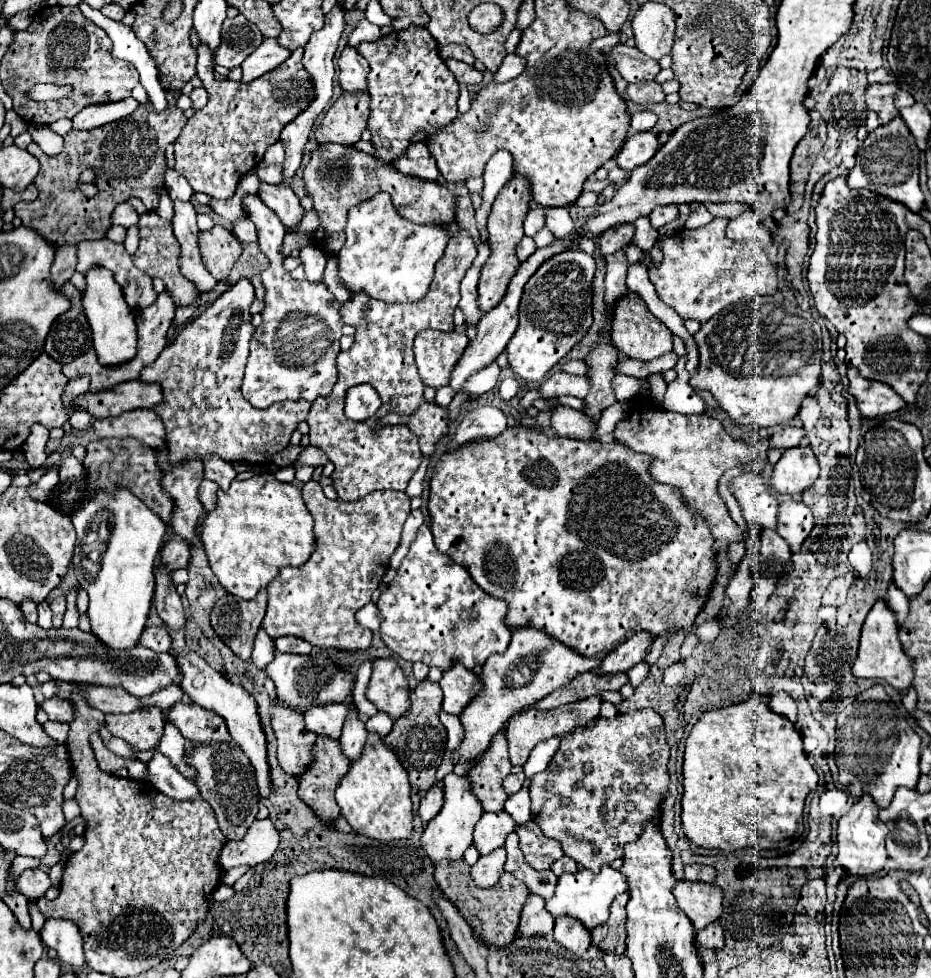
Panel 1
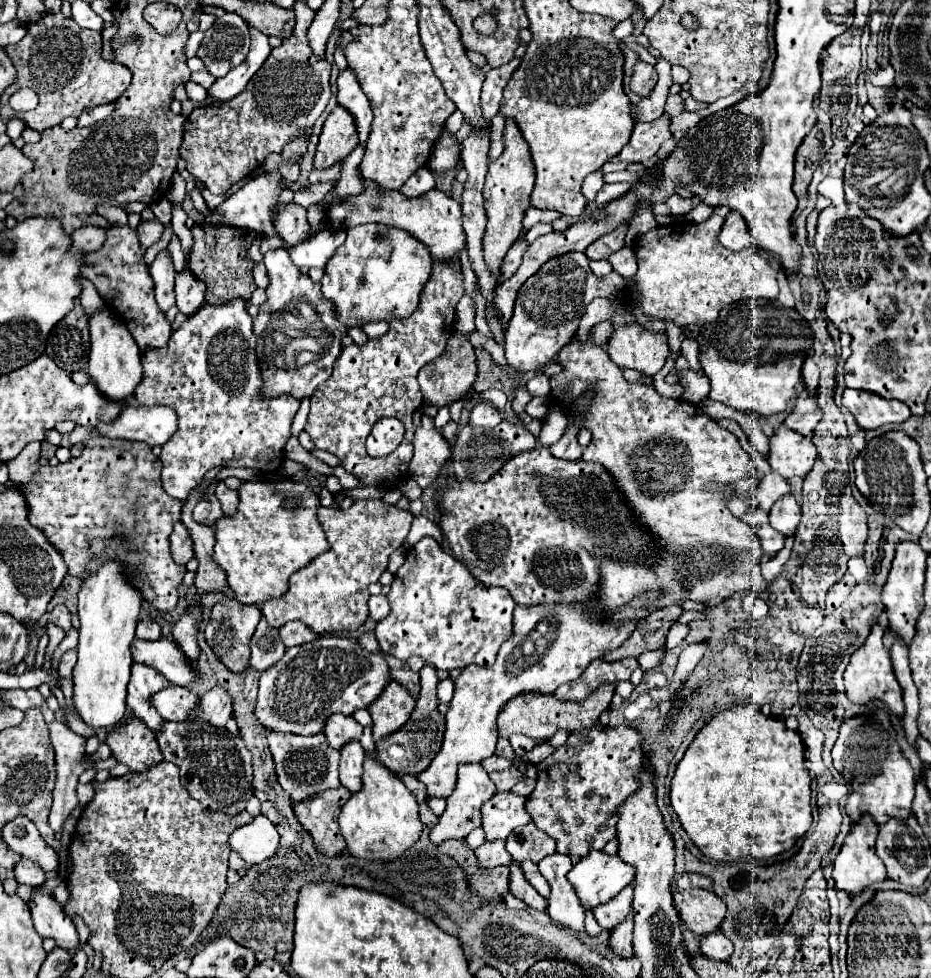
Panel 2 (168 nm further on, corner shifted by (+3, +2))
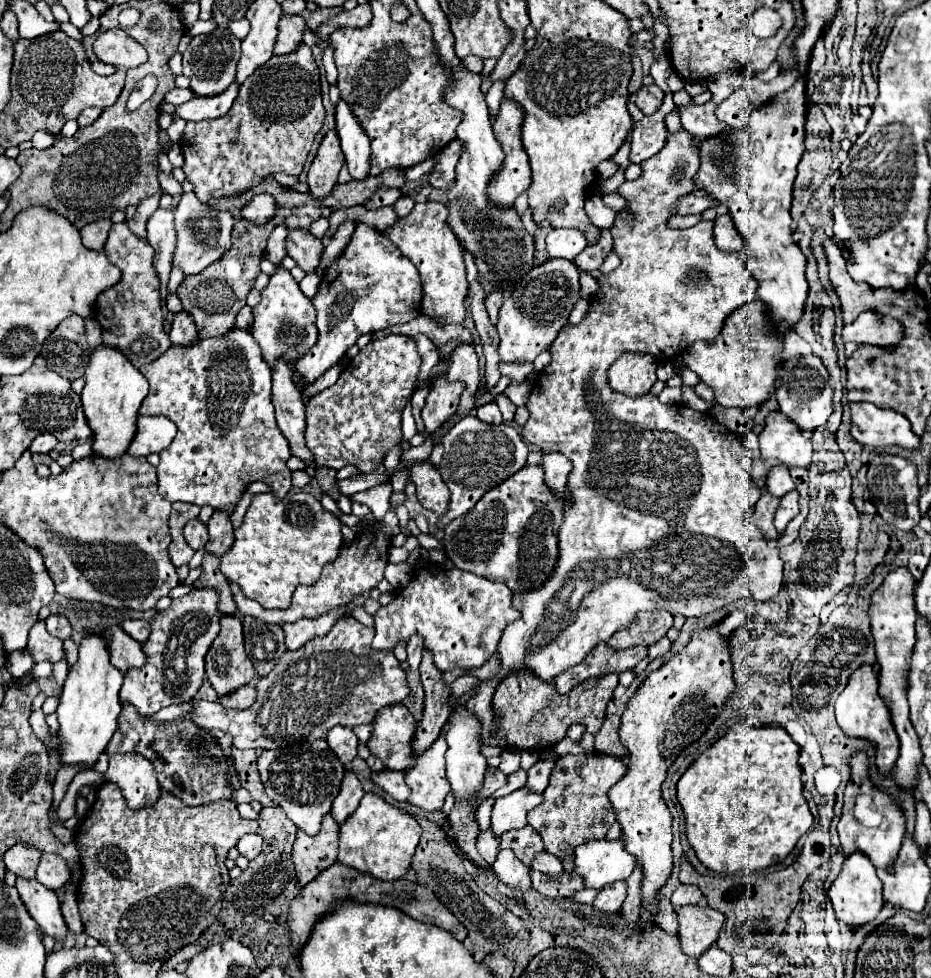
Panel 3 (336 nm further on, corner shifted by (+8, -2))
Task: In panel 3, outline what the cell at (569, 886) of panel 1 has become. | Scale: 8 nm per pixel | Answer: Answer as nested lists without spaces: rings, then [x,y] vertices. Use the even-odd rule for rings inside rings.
[[[622,839],[586,841],[584,845],[576,847],[576,873],[580,873],[584,877],[584,885],[586,887],[602,889],[604,885],[610,885],[614,881],[626,881],[630,877],[634,865],[636,865],[636,857],[630,855],[624,849],[624,841]]]

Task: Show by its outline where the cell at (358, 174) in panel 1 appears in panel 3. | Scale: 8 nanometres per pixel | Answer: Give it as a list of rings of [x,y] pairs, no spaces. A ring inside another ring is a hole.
[[[426,201],[414,205],[412,213],[400,219],[392,229],[386,229],[386,237],[408,257],[416,269],[420,271],[422,279],[422,313],[430,319],[438,321],[440,325],[462,325],[466,317],[464,299],[468,295],[468,281],[466,281],[466,265],[462,257],[462,245],[452,233],[446,223],[448,209],[442,203]]]

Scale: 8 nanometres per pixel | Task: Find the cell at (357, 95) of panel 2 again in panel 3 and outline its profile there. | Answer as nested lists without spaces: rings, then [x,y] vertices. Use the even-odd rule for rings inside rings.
[[[344,101],[336,105],[336,131],[342,141],[342,151],[346,155],[346,165],[354,181],[362,181],[368,177],[370,169],[370,149],[368,137],[360,129],[356,117],[352,117],[352,109]]]

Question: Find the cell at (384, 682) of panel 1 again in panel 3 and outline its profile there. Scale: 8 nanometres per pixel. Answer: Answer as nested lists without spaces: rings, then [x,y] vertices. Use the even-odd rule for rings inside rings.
[[[390,705],[376,715],[374,733],[366,743],[370,753],[380,757],[386,769],[406,771],[414,765],[412,739],[416,733],[416,719],[404,705]]]

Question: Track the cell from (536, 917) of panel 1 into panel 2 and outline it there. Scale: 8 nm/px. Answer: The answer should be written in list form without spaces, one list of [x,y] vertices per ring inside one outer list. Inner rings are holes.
[[[513,861],[511,865],[511,885],[509,885],[509,889],[511,889],[511,893],[513,893],[513,897],[517,897],[519,901],[523,901],[527,907],[531,907],[531,909],[537,909],[537,911],[547,911],[547,899],[543,899],[527,881],[525,881],[525,877],[523,877],[523,873],[521,873],[521,867]]]

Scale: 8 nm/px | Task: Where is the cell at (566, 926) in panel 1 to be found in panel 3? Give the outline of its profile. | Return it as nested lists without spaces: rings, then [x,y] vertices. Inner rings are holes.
[[[540,851],[540,853],[536,853],[536,857],[534,857],[534,861],[532,861],[530,867],[536,869],[536,871],[546,873],[546,875],[550,875],[550,877],[558,877],[558,873],[564,871],[560,859],[558,859],[556,855],[548,853],[548,851]]]

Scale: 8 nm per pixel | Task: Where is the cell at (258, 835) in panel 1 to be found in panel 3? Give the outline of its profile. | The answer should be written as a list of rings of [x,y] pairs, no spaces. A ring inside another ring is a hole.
[[[258,833],[244,835],[242,841],[238,841],[236,847],[238,847],[240,855],[244,855],[246,859],[254,859],[260,853],[260,849],[262,849],[262,837]]]

